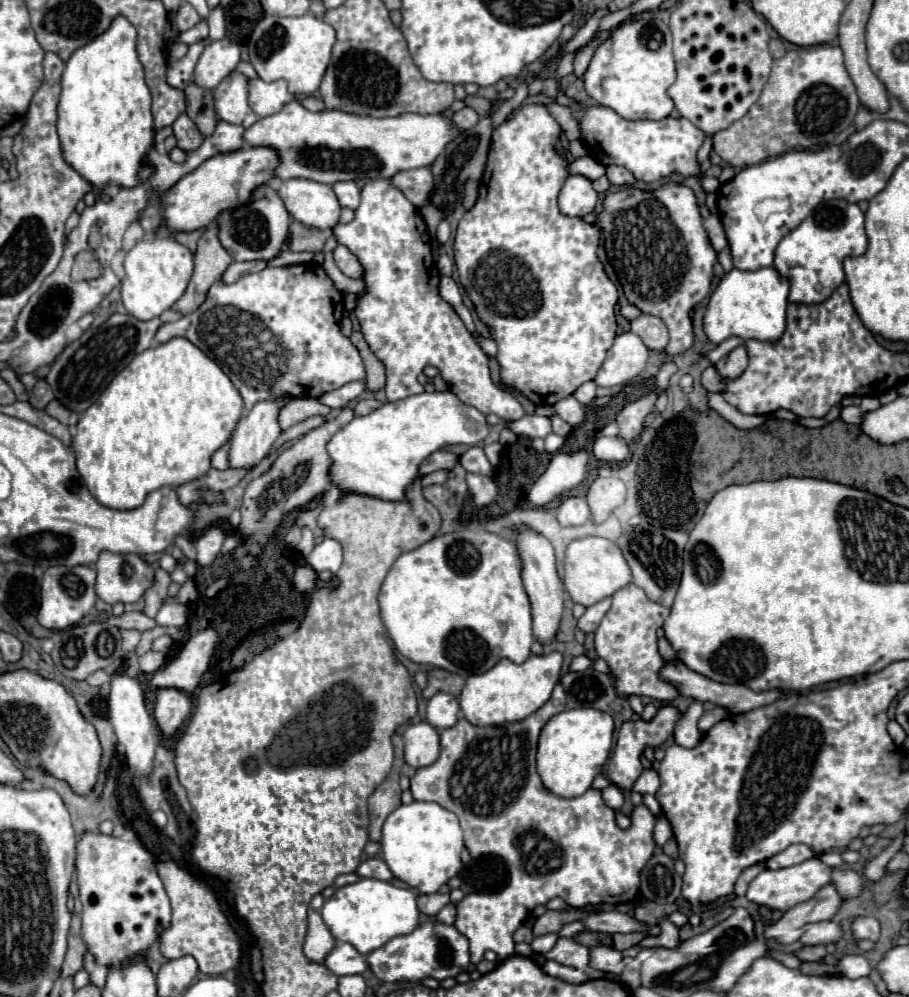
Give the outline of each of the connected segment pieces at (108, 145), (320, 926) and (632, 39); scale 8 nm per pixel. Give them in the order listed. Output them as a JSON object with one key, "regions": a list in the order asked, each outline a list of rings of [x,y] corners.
{"regions":[[[[117,16],[103,36],[73,52],[65,64],[57,108],[63,158],[97,188],[133,188],[153,174],[153,168],[143,162],[155,136],[151,92],[145,84],[135,42],[135,28],[123,16]]],[[[317,894],[311,904],[309,904],[309,918],[307,918],[307,936],[305,936],[305,946],[303,952],[311,962],[323,962],[325,956],[331,952],[335,946],[335,938],[331,936],[329,928],[325,926],[321,918],[321,908],[323,908],[323,896]]],[[[655,14],[619,26],[601,42],[583,74],[587,94],[601,106],[615,110],[625,120],[663,120],[673,110],[667,88],[675,80],[675,60],[671,52],[671,32],[665,20]]]]}

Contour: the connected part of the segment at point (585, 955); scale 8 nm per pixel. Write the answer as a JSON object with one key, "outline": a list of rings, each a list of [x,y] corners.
{"outline":[[[559,938],[555,948],[551,952],[547,952],[545,958],[591,974],[591,968],[589,968],[589,948],[585,948],[583,944],[575,942],[573,938]]]}

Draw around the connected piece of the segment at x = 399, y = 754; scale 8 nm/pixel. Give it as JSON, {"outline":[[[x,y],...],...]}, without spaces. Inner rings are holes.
{"outline":[[[393,736],[393,748],[395,748],[395,762],[389,772],[389,776],[375,788],[375,792],[369,798],[369,838],[373,842],[381,840],[381,826],[389,812],[401,804],[401,788],[399,788],[399,770],[405,764],[403,762],[403,740],[401,736]]]}

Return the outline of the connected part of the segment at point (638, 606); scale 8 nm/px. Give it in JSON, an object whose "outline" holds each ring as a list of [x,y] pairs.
{"outline":[[[629,584],[621,592],[613,596],[613,604],[605,618],[601,620],[599,628],[595,630],[595,650],[599,658],[603,658],[613,676],[613,688],[619,698],[627,696],[645,696],[657,702],[671,702],[679,696],[677,688],[665,680],[661,680],[659,672],[665,666],[665,660],[657,648],[657,630],[669,616],[669,608],[651,602],[645,592]]]}

